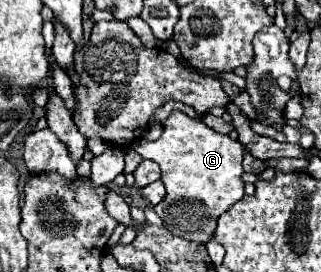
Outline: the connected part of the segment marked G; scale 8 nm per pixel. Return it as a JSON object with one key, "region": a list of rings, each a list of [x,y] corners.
{"region":[[[175,111],[167,117],[163,123],[163,135],[149,143],[149,141],[137,141],[133,149],[143,157],[143,159],[153,159],[161,167],[161,181],[165,183],[165,197],[163,203],[155,205],[155,213],[161,217],[163,227],[183,239],[195,239],[197,243],[207,243],[213,239],[217,219],[223,211],[227,211],[231,205],[235,205],[243,195],[245,195],[245,183],[241,179],[243,175],[243,147],[239,141],[231,139],[229,135],[221,135],[213,129],[209,129],[203,121],[191,119],[181,111]]]}

